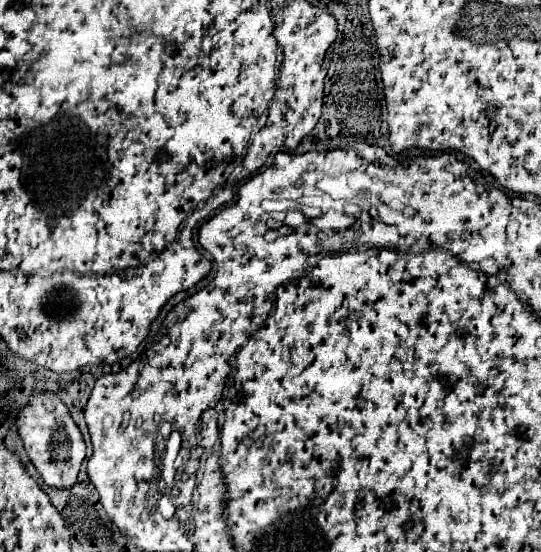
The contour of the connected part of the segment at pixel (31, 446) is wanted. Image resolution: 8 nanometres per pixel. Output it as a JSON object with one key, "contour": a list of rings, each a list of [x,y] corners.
{"contour":[[[32,391],[28,403],[20,409],[16,419],[18,433],[22,437],[24,449],[40,473],[42,481],[52,487],[72,487],[76,483],[80,465],[86,457],[86,445],[82,433],[78,431],[76,423],[70,417],[68,407],[56,393],[48,391]]]}

